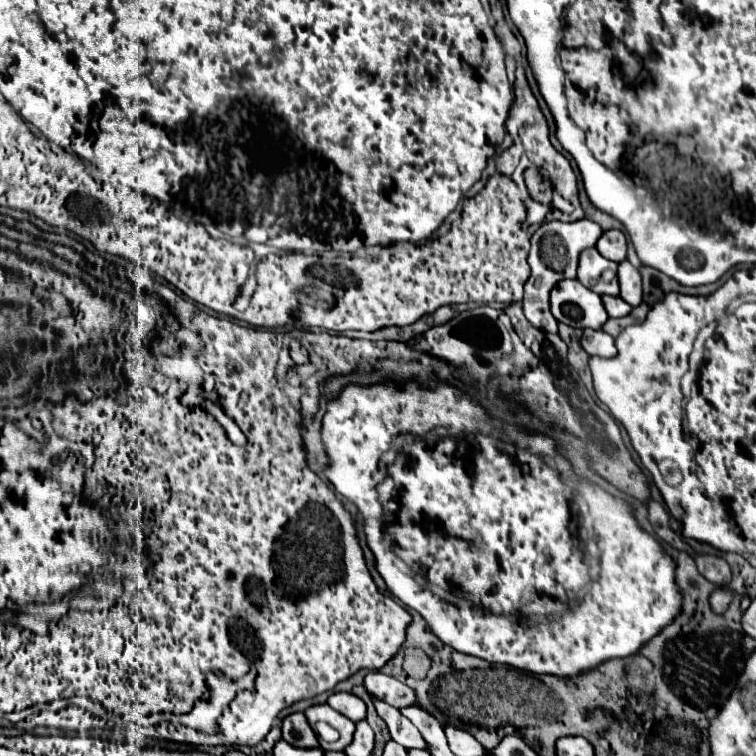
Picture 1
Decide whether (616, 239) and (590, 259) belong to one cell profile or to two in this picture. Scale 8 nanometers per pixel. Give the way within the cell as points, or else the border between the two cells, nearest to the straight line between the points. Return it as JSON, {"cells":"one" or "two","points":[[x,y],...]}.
{"cells":"two","points":[[595,247],[597,248],[597,251],[599,251],[599,253],[603,257],[605,257],[605,259],[614,261],[618,264]]}

